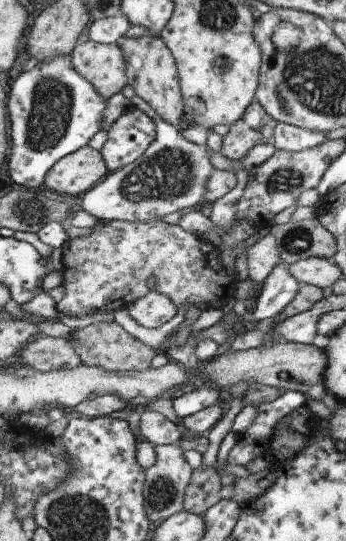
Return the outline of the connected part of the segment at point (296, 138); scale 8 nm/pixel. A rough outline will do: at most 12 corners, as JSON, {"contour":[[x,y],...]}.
{"contour":[[278,122],[277,150],[300,152],[326,141],[325,133]]}

